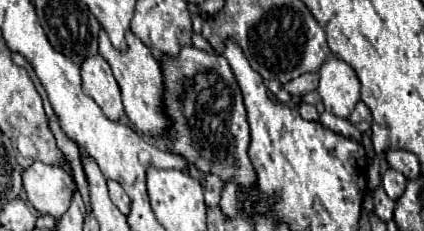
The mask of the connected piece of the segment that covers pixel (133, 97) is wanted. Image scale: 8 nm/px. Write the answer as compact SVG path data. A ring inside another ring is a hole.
M101 29L99 31L99 53L113 69L113 75L121 87L125 113L131 119L131 123L143 133L149 133L153 137L165 137L169 119L165 117L163 107L161 107L161 65L155 61L151 51L141 43L141 39L137 39L131 31L127 31L125 41L127 41L127 51L119 51L111 45L107 33Z

